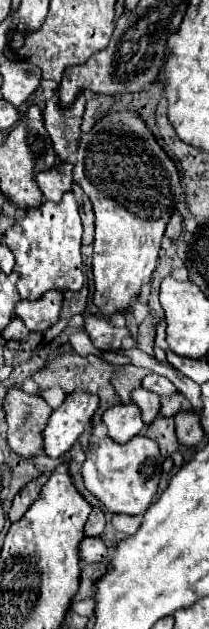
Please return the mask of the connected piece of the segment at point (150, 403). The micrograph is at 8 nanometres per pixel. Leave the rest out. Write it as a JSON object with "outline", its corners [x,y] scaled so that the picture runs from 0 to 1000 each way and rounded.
{"outline":[[[665,615],[665,618],[646,618],[646,622],[627,625],[627,634],[636,634],[636,641],[665,644],[665,650],[675,650],[675,657],[684,657],[684,672],[694,672],[694,676],[722,676],[722,672],[742,669],[742,663],[761,660],[761,653],[770,653],[761,628],[742,628],[742,625],[722,625],[722,622]]]}

